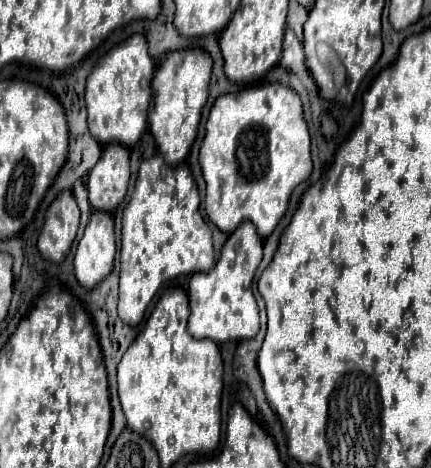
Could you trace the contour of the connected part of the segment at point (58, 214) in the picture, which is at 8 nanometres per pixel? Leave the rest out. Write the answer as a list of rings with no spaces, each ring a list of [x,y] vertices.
[[[61,192],[45,212],[37,248],[49,262],[63,262],[79,228],[79,208],[73,192]]]

